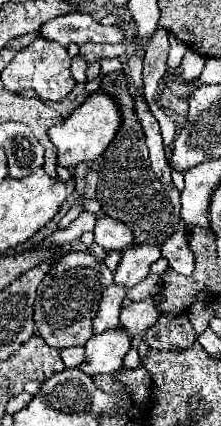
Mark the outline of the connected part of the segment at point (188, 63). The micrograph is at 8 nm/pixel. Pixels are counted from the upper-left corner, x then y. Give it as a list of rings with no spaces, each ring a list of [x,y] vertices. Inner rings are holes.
[[[187,50],[181,64],[177,66],[175,74],[179,74],[183,82],[193,82],[193,80],[199,78],[203,64],[205,64],[205,58],[201,54],[197,54],[195,50]]]

